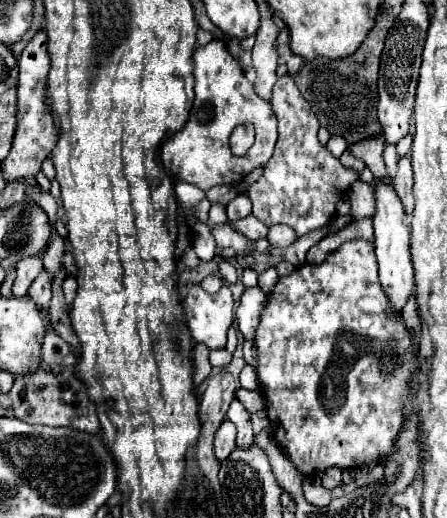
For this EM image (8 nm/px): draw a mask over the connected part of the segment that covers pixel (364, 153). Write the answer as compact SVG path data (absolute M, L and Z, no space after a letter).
M379 135L379 139L369 139L369 143L357 143L357 147L349 147L349 151L371 169L373 179L377 183L381 183L381 181L389 183L391 181L389 173L385 171L385 163L381 159L383 149L385 149L383 135Z

